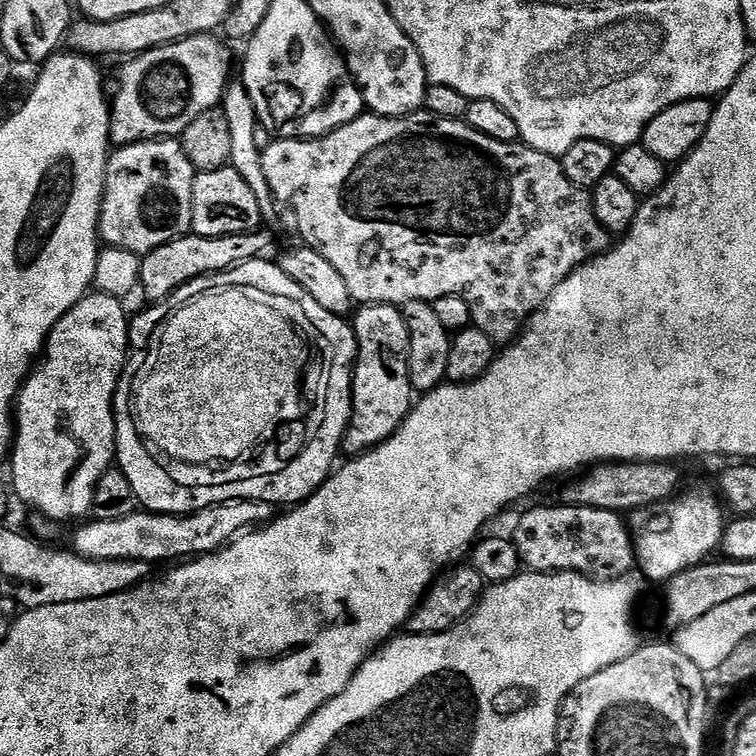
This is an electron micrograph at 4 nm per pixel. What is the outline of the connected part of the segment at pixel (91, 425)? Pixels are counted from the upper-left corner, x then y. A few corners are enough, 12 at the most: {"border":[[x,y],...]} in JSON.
{"border":[[121,297],[52,328],[14,405],[10,488],[93,511],[130,353]]}

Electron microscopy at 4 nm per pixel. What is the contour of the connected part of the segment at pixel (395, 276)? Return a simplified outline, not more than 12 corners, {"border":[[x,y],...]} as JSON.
{"border":[[434,114],[262,149],[362,304],[507,346],[609,251],[559,159]]}

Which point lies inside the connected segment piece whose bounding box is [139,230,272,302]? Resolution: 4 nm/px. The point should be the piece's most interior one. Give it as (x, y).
(162, 271)

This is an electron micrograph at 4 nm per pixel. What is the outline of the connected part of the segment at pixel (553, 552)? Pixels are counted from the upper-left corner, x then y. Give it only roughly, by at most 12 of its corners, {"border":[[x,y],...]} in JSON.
{"border":[[559,502],[510,532],[534,572],[616,580],[637,567],[619,512]]}

